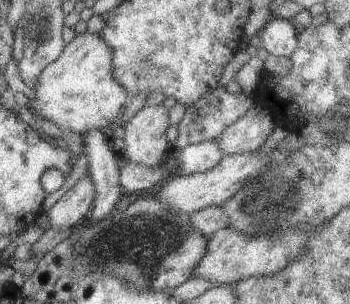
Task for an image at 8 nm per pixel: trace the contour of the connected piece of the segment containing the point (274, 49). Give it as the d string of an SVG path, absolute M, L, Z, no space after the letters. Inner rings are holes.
M273 17L260 32L263 47L275 56L290 56L297 50L299 28L287 19Z

